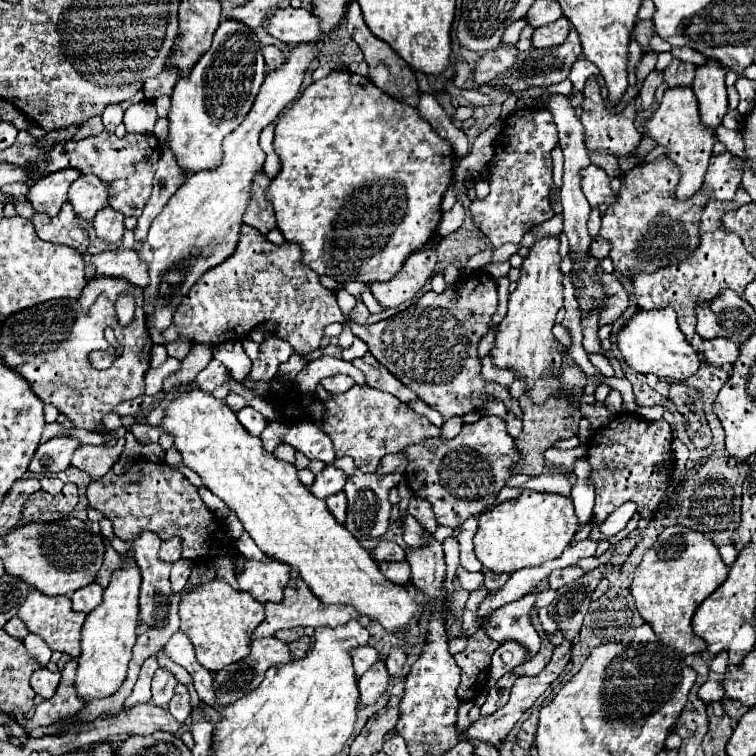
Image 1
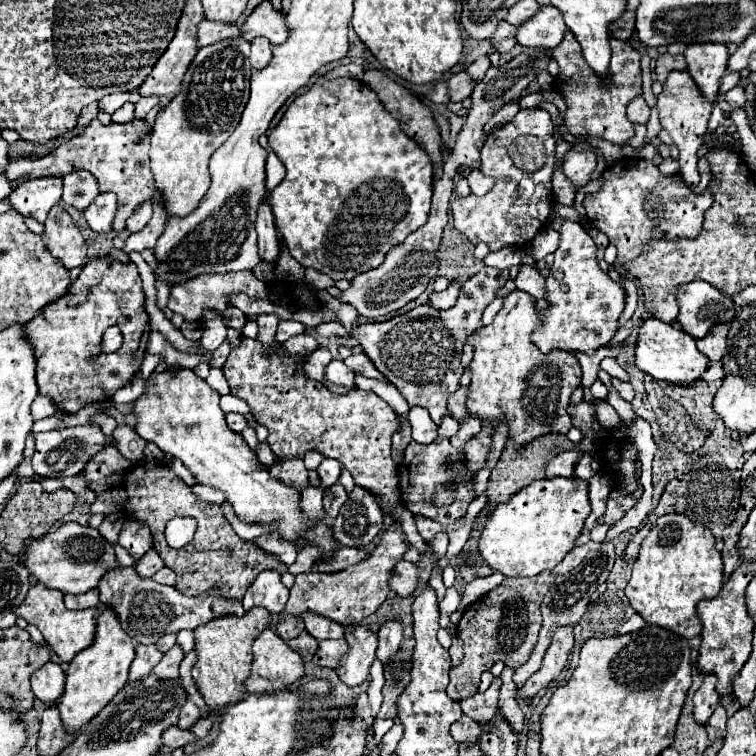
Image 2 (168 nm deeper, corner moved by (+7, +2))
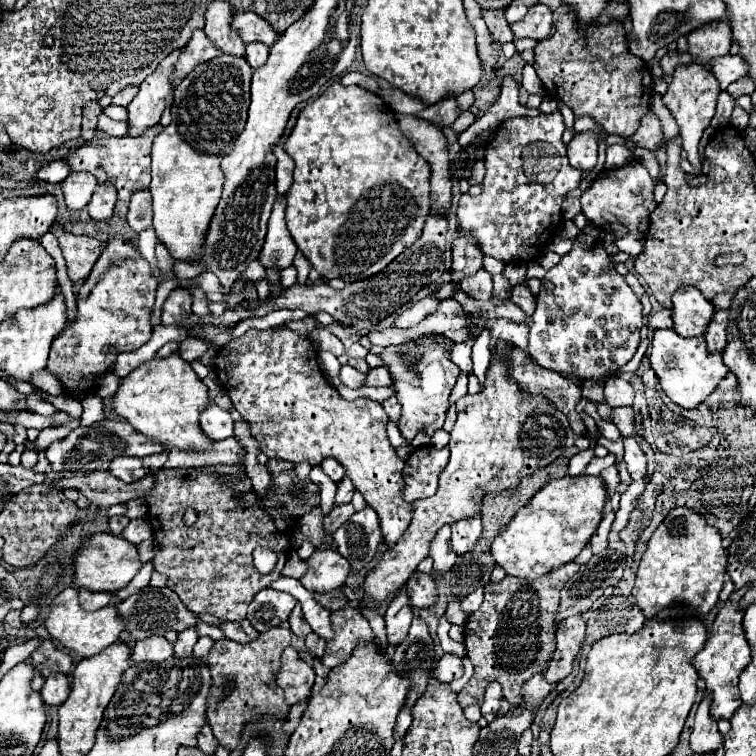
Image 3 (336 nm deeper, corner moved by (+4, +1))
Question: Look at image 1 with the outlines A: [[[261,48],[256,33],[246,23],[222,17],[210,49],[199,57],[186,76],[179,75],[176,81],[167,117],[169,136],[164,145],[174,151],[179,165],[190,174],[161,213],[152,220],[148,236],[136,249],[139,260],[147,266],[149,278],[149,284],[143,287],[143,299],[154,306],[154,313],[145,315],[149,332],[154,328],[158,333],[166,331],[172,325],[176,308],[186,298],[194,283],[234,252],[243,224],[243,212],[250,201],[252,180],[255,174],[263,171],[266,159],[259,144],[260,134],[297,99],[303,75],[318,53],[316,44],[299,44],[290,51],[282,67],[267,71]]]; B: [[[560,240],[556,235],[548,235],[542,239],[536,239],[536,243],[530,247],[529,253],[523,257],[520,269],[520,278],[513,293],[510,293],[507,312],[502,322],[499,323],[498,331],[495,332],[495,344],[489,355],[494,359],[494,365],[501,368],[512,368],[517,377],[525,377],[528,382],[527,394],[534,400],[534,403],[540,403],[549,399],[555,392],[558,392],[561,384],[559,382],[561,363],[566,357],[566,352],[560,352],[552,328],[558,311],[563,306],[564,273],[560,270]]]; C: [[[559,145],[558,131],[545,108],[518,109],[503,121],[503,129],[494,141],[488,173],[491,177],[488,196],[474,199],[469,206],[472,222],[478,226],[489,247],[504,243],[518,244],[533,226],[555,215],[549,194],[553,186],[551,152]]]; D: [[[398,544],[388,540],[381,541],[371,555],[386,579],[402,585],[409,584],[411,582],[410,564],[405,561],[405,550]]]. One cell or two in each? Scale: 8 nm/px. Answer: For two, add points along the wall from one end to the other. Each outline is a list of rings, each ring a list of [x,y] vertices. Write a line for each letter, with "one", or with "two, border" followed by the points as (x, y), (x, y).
A: two, border (268, 71), (251, 107), (239, 124), (222, 140), (222, 155), (218, 164), (190, 173)
B: one
C: one
D: two, border (404, 561), (381, 560), (377, 562)

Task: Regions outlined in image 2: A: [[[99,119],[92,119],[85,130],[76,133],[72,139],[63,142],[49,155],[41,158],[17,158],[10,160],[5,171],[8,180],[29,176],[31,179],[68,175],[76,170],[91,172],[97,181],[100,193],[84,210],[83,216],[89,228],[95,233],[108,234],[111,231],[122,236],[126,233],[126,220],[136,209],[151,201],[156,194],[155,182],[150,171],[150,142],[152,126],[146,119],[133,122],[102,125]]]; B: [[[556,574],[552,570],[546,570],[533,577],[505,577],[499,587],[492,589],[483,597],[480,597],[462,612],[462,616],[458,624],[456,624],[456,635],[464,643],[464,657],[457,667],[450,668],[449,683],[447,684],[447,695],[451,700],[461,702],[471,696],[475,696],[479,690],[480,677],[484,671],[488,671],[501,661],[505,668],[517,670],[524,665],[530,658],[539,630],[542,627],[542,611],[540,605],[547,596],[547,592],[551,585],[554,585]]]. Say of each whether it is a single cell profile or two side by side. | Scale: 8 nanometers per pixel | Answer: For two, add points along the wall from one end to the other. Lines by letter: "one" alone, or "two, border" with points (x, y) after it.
A: two, border (100, 192), (111, 191), (116, 198), (116, 209), (111, 221), (112, 230)
B: one

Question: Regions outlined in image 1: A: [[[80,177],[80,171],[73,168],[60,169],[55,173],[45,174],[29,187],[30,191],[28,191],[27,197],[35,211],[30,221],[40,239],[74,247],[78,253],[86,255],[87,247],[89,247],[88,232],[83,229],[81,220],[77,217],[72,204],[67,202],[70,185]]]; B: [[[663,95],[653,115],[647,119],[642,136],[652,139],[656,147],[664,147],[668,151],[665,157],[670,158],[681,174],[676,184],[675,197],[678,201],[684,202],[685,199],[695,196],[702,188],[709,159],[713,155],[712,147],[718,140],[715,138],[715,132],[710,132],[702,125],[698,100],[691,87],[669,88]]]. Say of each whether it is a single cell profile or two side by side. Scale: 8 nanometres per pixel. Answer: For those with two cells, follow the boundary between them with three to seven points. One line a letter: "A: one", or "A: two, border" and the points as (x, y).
A: two, border (66, 202), (54, 216), (45, 212), (35, 212)
B: one

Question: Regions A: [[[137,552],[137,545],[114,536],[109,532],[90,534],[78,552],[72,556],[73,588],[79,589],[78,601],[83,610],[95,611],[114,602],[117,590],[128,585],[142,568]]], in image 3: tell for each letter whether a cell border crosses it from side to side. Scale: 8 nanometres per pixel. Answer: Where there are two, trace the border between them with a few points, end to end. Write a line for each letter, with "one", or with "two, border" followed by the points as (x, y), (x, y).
A: two, border (79, 589), (84, 588), (98, 592), (111, 592), (113, 594)

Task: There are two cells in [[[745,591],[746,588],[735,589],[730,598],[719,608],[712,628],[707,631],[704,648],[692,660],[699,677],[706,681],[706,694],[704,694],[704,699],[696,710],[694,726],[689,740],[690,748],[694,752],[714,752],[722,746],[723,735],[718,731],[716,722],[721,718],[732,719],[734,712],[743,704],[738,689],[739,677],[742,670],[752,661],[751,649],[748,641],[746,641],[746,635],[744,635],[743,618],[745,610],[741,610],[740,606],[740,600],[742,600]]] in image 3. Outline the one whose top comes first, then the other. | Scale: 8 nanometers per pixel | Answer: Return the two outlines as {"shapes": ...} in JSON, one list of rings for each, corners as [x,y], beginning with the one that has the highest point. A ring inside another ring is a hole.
{"shapes":[[[[746,588],[735,589],[730,598],[719,608],[712,628],[707,631],[704,648],[692,660],[699,677],[706,681],[706,689],[710,691],[710,713],[716,721],[721,720],[721,718],[732,719],[734,712],[743,704],[738,689],[739,677],[742,670],[752,661],[751,649],[748,641],[746,641],[746,635],[744,635],[743,618],[745,610],[741,610],[740,606],[740,600],[742,600],[745,591]]],[[[706,689],[705,692],[694,716],[694,726],[689,740],[690,748],[698,753],[714,752],[723,745],[723,735],[718,731],[717,721],[710,713],[710,691]]]]}

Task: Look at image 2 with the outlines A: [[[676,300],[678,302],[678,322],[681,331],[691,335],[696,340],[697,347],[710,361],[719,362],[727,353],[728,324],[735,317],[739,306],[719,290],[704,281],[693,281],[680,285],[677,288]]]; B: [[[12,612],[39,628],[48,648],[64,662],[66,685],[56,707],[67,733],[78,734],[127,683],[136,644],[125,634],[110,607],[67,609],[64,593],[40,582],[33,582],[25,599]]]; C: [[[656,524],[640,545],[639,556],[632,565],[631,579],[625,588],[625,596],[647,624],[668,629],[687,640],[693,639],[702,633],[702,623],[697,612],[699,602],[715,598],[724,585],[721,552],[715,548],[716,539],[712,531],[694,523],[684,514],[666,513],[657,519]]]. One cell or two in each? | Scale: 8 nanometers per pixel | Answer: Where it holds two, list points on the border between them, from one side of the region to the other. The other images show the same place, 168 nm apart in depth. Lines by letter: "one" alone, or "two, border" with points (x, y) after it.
A: two, border (727, 324), (715, 324), (696, 340)
B: two, border (100, 608), (96, 618), (92, 642), (86, 648), (83, 648), (66, 666)
C: one

